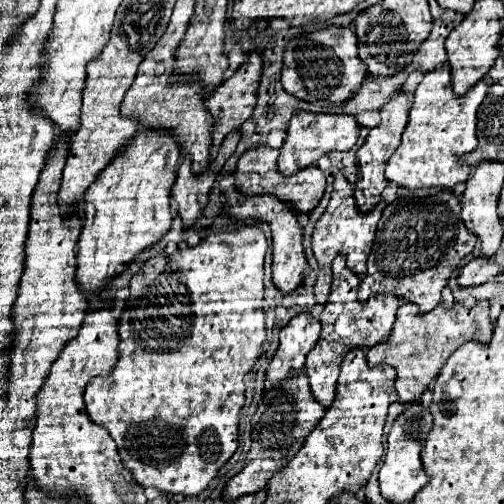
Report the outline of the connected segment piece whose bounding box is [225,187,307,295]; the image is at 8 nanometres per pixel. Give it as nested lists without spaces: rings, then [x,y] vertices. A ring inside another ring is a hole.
[[[235,187],[225,189],[227,197],[227,213],[235,217],[237,221],[245,219],[255,219],[255,221],[265,221],[271,225],[271,237],[273,237],[273,265],[271,265],[271,279],[273,285],[289,295],[293,289],[297,289],[303,281],[303,273],[307,267],[307,259],[303,253],[303,229],[297,223],[297,211],[289,203],[283,203],[281,199],[275,199],[275,195],[255,195],[255,197],[245,197],[239,193]]]

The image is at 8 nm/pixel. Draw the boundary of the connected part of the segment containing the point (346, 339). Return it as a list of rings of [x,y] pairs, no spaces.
[[[379,295],[375,299],[369,299],[367,303],[359,303],[359,301],[353,301],[353,303],[327,303],[321,311],[321,339],[319,343],[313,347],[313,351],[307,355],[307,363],[305,363],[305,373],[309,377],[309,387],[311,387],[311,393],[315,395],[315,401],[317,401],[317,395],[333,395],[333,389],[335,389],[335,381],[337,381],[337,369],[339,369],[339,363],[343,359],[343,355],[355,347],[363,347],[363,349],[369,349],[377,343],[385,343],[391,335],[391,329],[393,329],[393,323],[395,323],[395,313],[399,309],[401,301],[399,299],[391,299],[391,295]]]

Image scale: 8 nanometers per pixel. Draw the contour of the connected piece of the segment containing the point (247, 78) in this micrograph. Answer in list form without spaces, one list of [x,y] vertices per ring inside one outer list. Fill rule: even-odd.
[[[249,53],[247,55],[249,61],[245,65],[241,65],[231,79],[223,81],[207,99],[207,111],[211,113],[213,117],[213,129],[211,129],[211,137],[213,137],[213,145],[211,145],[211,155],[209,155],[209,161],[215,159],[223,139],[237,131],[251,115],[253,115],[253,109],[255,109],[255,103],[257,103],[257,87],[259,87],[259,81],[261,81],[261,73],[263,73],[263,61],[261,61],[261,55],[259,53]]]

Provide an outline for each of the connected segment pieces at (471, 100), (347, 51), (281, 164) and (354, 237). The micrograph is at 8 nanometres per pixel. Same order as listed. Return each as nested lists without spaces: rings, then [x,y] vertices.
[[[449,69],[427,73],[415,91],[409,123],[403,131],[403,141],[391,157],[391,163],[387,163],[385,179],[405,189],[451,189],[457,183],[465,183],[469,179],[471,167],[461,165],[461,157],[475,151],[477,147],[477,109],[483,103],[487,89],[489,87],[479,81],[467,95],[457,97],[451,91]]]
[[[329,27],[291,39],[285,49],[283,89],[301,101],[323,105],[343,103],[355,95],[367,77],[367,65],[357,55],[357,35],[349,27]]]
[[[297,111],[289,123],[285,145],[281,147],[281,155],[277,161],[277,169],[283,175],[293,175],[299,169],[317,165],[319,157],[331,151],[349,151],[359,139],[359,125],[351,115],[325,115],[325,113],[309,113]]]
[[[343,203],[333,213],[325,211],[323,217],[317,221],[315,231],[313,231],[313,243],[311,243],[315,259],[319,263],[319,275],[317,275],[317,281],[315,281],[315,297],[317,299],[329,297],[329,291],[331,291],[331,261],[337,255],[345,255],[347,267],[355,275],[365,275],[365,271],[367,271],[365,263],[367,263],[367,257],[371,253],[371,245],[373,245],[373,239],[375,239],[375,229],[377,229],[377,221],[379,221],[381,211],[383,211],[383,203],[379,203],[379,207],[375,207],[375,211],[371,211],[367,215],[359,213],[359,209],[355,205]]]

